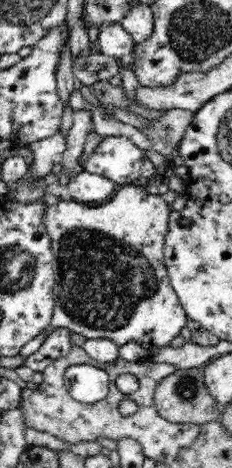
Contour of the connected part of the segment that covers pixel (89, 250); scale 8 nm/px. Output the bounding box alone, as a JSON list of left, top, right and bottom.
[19,182,188,358]

